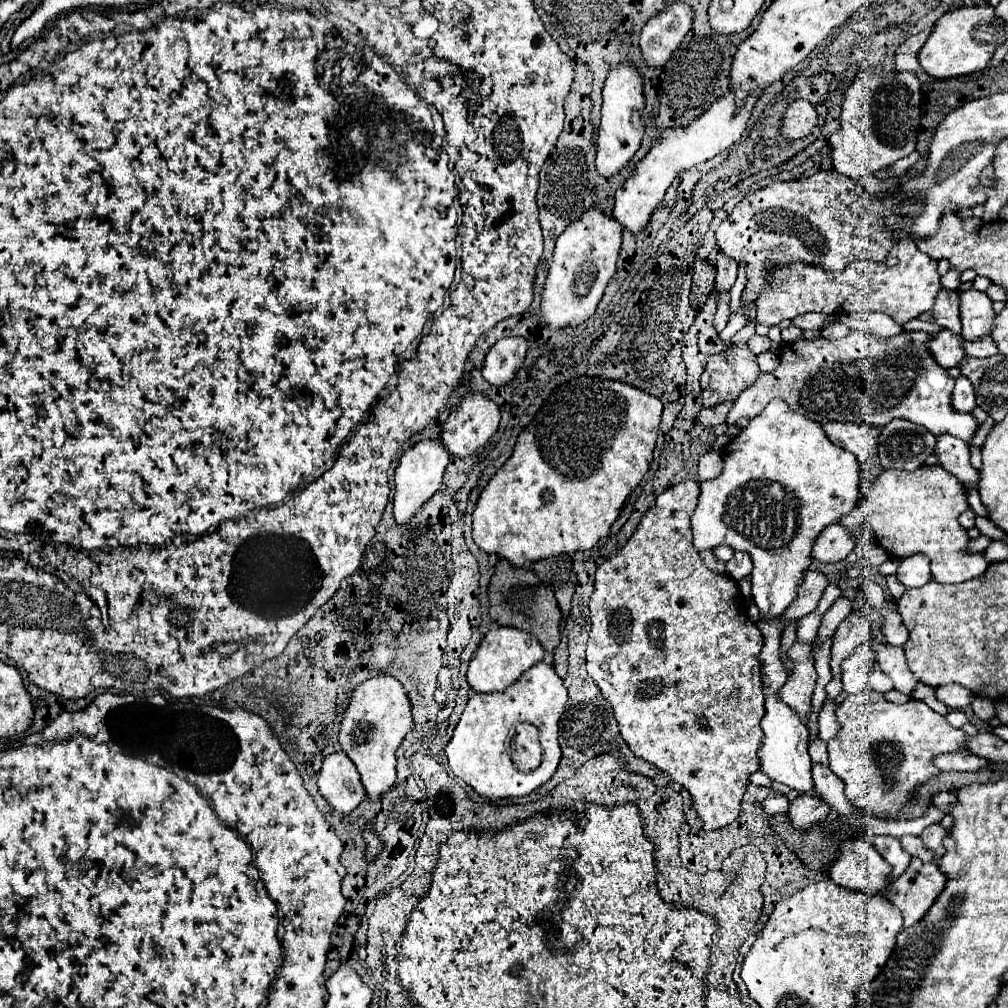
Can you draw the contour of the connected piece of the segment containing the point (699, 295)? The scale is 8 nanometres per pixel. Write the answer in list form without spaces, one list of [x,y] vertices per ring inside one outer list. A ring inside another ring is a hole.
[[[695,257],[695,269],[693,269],[693,287],[691,287],[691,305],[695,309],[705,303],[707,295],[711,293],[715,285],[715,267],[701,257]]]

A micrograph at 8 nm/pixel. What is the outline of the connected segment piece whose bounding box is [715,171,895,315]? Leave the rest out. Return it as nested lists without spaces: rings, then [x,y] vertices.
[[[819,171],[807,179],[801,181],[787,181],[787,183],[771,183],[759,191],[749,193],[745,199],[737,203],[733,213],[719,225],[717,229],[717,245],[725,255],[731,255],[737,263],[747,261],[747,287],[741,299],[741,311],[747,315],[745,303],[755,303],[757,295],[769,285],[765,275],[771,265],[783,265],[793,261],[805,261],[819,267],[825,267],[829,271],[843,271],[847,263],[855,259],[873,259],[873,261],[885,261],[887,253],[895,245],[895,237],[885,231],[883,217],[879,215],[881,209],[881,193],[893,187],[895,181],[875,181],[875,185],[867,185],[867,189],[873,193],[875,199],[871,203],[859,203],[857,201],[857,181],[837,175],[835,171]]]

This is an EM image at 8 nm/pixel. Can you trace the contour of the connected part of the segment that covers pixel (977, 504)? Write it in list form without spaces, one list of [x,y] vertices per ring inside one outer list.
[[[963,487],[963,489],[965,489],[965,495],[967,495],[967,501],[969,501],[969,507],[971,507],[977,515],[987,515],[987,511],[983,511],[985,507],[983,507],[979,495],[977,495],[977,493],[971,493],[969,487]]]

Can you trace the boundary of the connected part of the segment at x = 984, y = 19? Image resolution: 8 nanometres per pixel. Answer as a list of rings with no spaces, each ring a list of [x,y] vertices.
[[[991,5],[959,7],[955,11],[945,13],[937,21],[933,33],[921,47],[917,59],[927,75],[935,79],[951,79],[985,69],[993,51],[1003,43],[1003,39],[1005,39],[1005,25],[995,15],[995,9]]]

